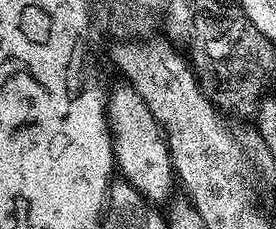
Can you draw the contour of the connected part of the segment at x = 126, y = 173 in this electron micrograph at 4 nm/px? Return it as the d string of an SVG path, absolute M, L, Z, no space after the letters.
M129 92L122 103L122 117L126 122L117 125L114 133L115 166L122 179L128 182L149 204L160 205L172 195L177 186L176 172L172 170L172 154L160 122L150 113L146 101L136 92Z

